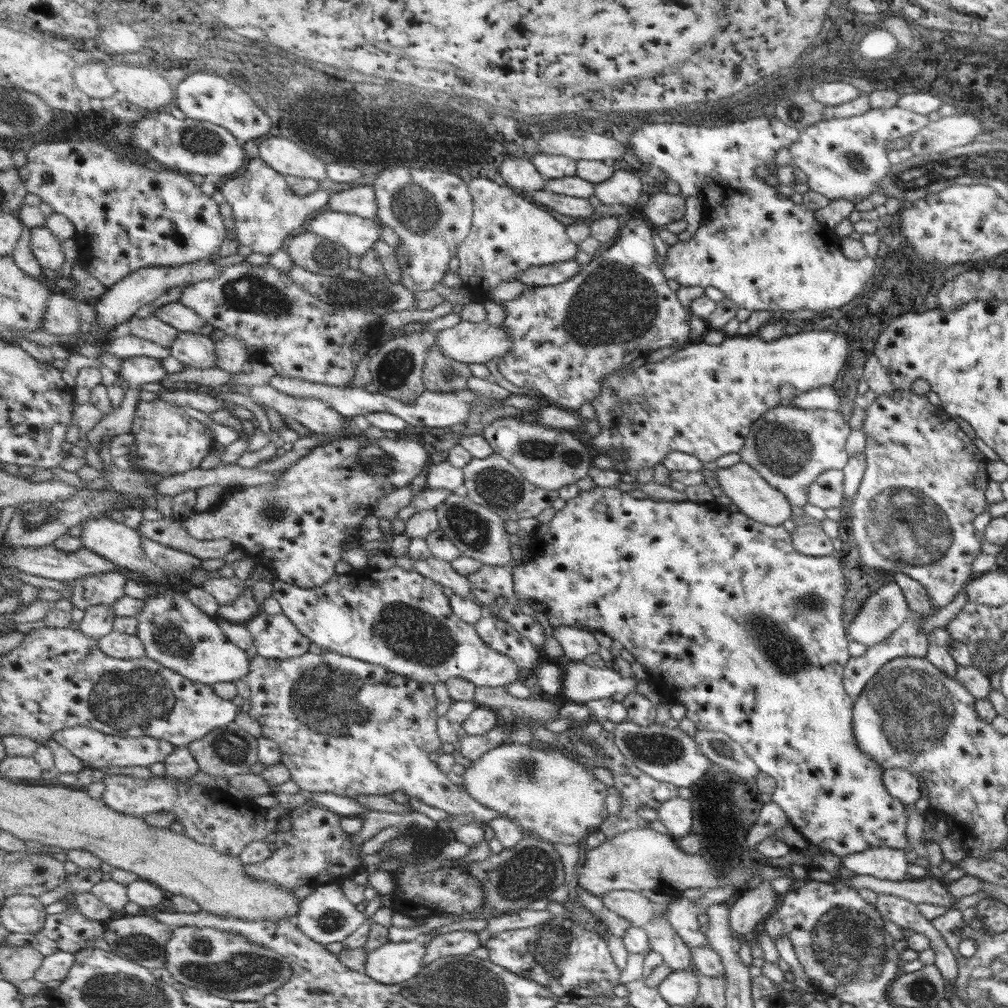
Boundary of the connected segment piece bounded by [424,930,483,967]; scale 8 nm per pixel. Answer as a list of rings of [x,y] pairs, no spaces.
[[[461,930],[438,935],[428,946],[428,955],[424,957],[424,967],[436,960],[456,955],[472,955],[480,946],[478,932]]]

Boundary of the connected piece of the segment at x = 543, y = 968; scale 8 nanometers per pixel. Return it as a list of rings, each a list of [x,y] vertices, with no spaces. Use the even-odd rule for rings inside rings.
[[[554,917],[538,926],[498,932],[491,935],[485,947],[496,964],[548,986],[559,998],[600,997],[622,984],[622,969],[608,940],[574,919]]]

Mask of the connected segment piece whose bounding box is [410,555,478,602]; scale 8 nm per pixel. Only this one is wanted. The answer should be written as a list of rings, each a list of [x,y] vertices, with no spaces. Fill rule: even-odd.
[[[434,555],[428,559],[419,559],[411,556],[410,558],[416,571],[440,581],[444,586],[453,589],[455,593],[470,597],[470,599],[478,602],[478,598],[474,596],[474,590],[472,590],[472,582],[463,574],[460,574],[451,562],[436,558]]]

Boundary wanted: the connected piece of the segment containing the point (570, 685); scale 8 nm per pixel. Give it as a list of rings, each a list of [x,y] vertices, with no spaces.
[[[569,659],[566,662],[560,662],[558,664],[562,670],[564,670],[564,694],[571,701],[587,704],[598,699],[612,698],[614,694],[622,692],[628,696],[632,693],[636,693],[636,687],[638,686],[638,679],[632,675],[632,677],[623,678],[620,672],[617,672],[612,667],[594,667],[583,660]]]

